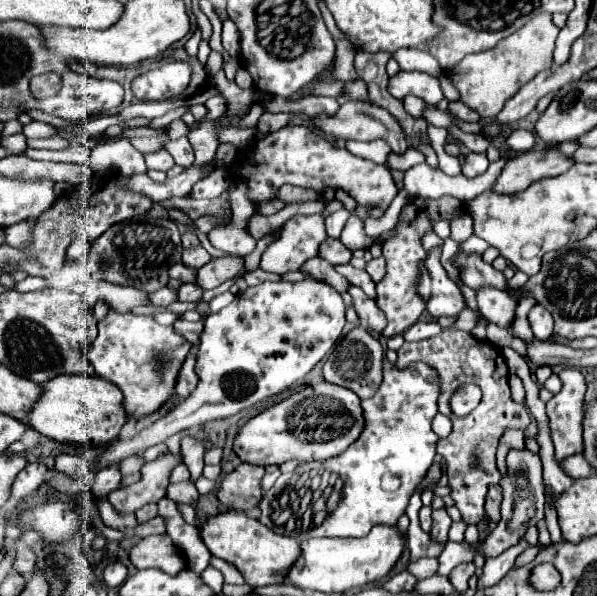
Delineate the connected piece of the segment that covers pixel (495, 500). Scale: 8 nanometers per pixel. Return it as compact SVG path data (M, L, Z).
M490 486L488 496L486 496L486 514L494 522L500 520L500 504L502 504L502 488Z

